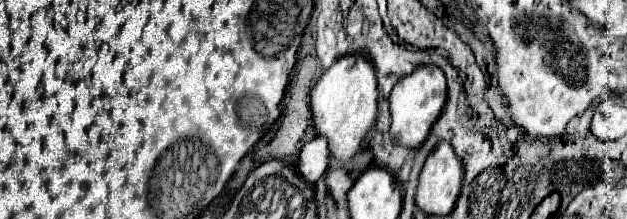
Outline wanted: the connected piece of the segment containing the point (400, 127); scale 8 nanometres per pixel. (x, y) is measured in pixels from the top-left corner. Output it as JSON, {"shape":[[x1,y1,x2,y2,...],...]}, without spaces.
{"shape":[[422,65,416,67,408,77,400,79,390,93,390,115,392,115,390,137,394,139,394,143,408,149,418,149,426,141,436,119,440,117,444,103,446,103,446,75,440,67]]}

